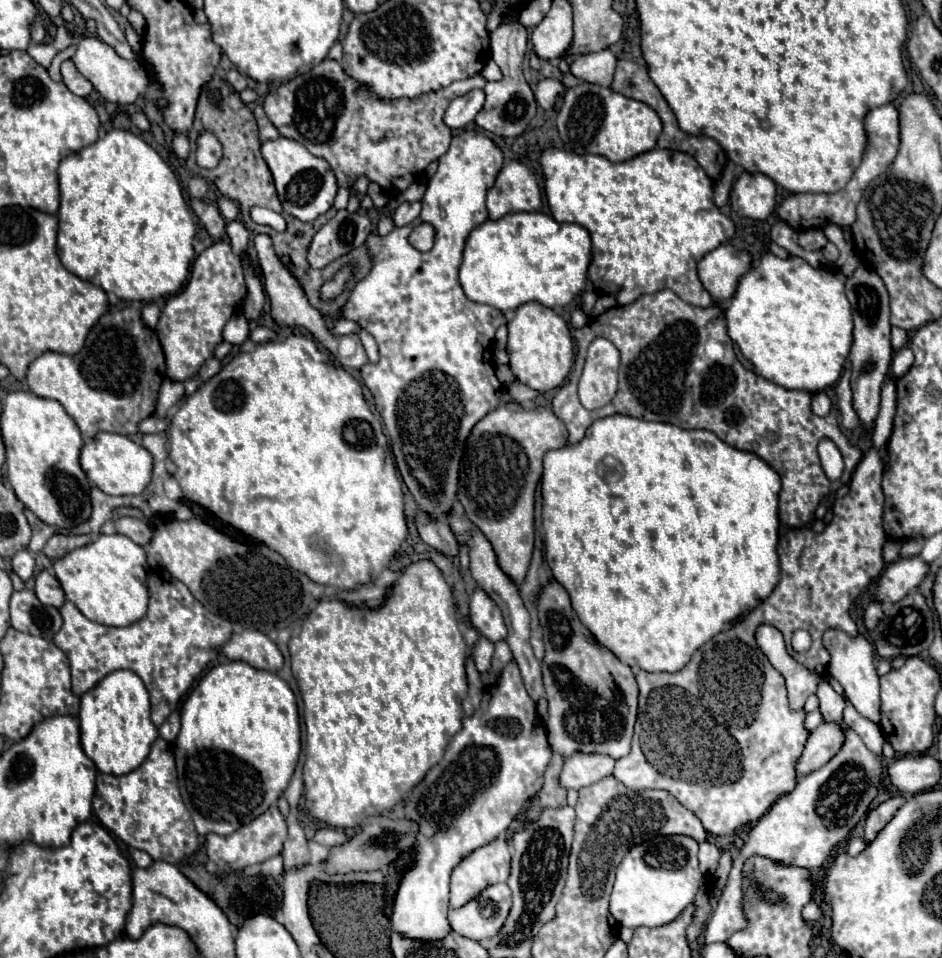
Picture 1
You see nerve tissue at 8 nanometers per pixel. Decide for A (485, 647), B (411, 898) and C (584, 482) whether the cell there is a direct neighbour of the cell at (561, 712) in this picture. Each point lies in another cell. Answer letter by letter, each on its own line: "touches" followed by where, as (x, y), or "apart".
A: apart
B: touches (546, 733)
C: touches (588, 631)

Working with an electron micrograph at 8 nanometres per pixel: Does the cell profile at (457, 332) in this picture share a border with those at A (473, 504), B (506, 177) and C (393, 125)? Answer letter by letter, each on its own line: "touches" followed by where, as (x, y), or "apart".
A: touches (464, 449)
B: touches (490, 187)
C: touches (448, 147)

